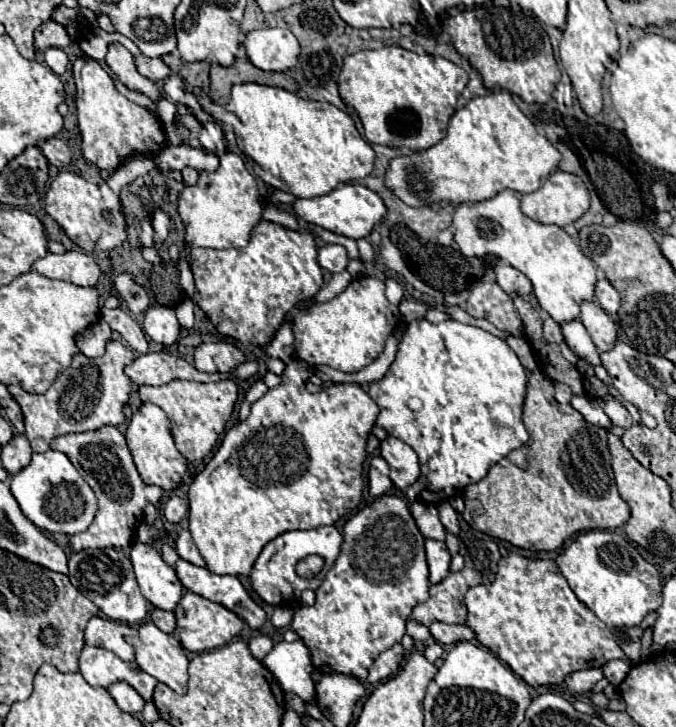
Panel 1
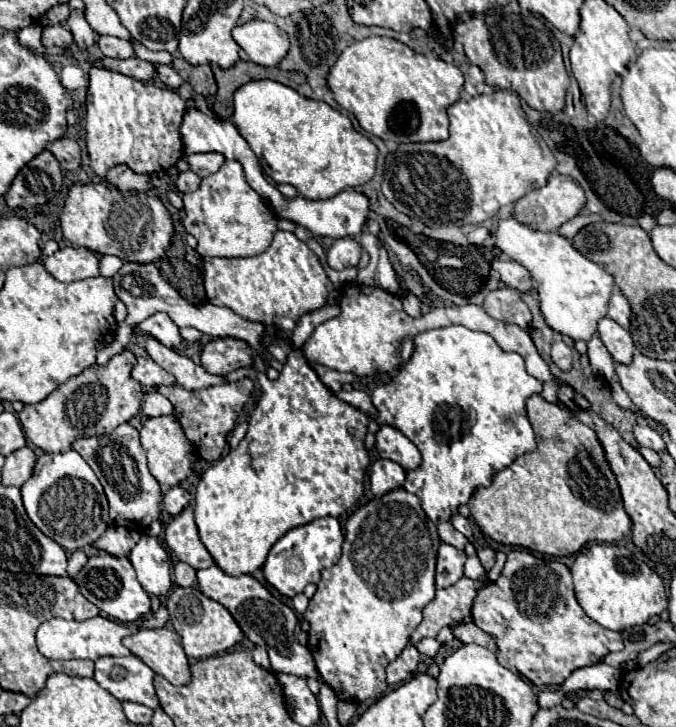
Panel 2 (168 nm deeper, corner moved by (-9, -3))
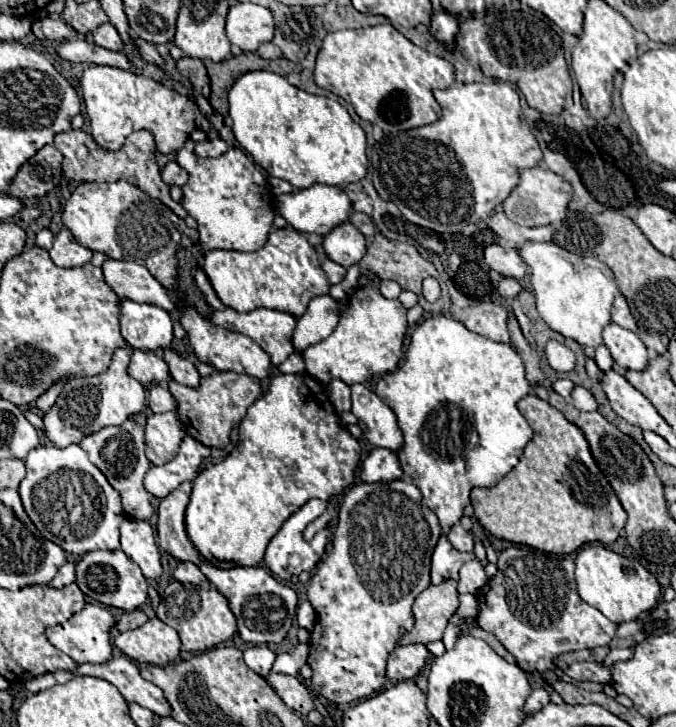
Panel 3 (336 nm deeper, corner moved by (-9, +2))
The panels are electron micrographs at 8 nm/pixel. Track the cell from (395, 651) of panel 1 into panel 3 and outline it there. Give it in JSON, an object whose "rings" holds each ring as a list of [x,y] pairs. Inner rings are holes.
{"rings":[[[423,644],[395,646],[395,650],[387,658],[387,678],[393,682],[411,680],[419,676],[427,662],[429,650]]]}

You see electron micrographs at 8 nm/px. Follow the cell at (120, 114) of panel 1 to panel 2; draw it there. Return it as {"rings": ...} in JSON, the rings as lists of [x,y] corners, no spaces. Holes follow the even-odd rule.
{"rings":[[[91,67],[87,91],[87,151],[95,175],[105,177],[111,167],[127,165],[135,173],[167,171],[183,157],[179,125],[187,105],[169,91],[155,85],[145,85],[123,73]]]}

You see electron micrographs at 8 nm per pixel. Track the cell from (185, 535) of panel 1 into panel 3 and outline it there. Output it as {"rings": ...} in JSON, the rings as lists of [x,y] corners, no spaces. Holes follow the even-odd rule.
{"rings":[[[181,482],[173,492],[169,492],[157,508],[157,538],[159,546],[171,554],[177,560],[201,564],[199,552],[195,552],[195,546],[187,540],[185,530],[185,508],[189,504],[191,496],[191,482]]]}

